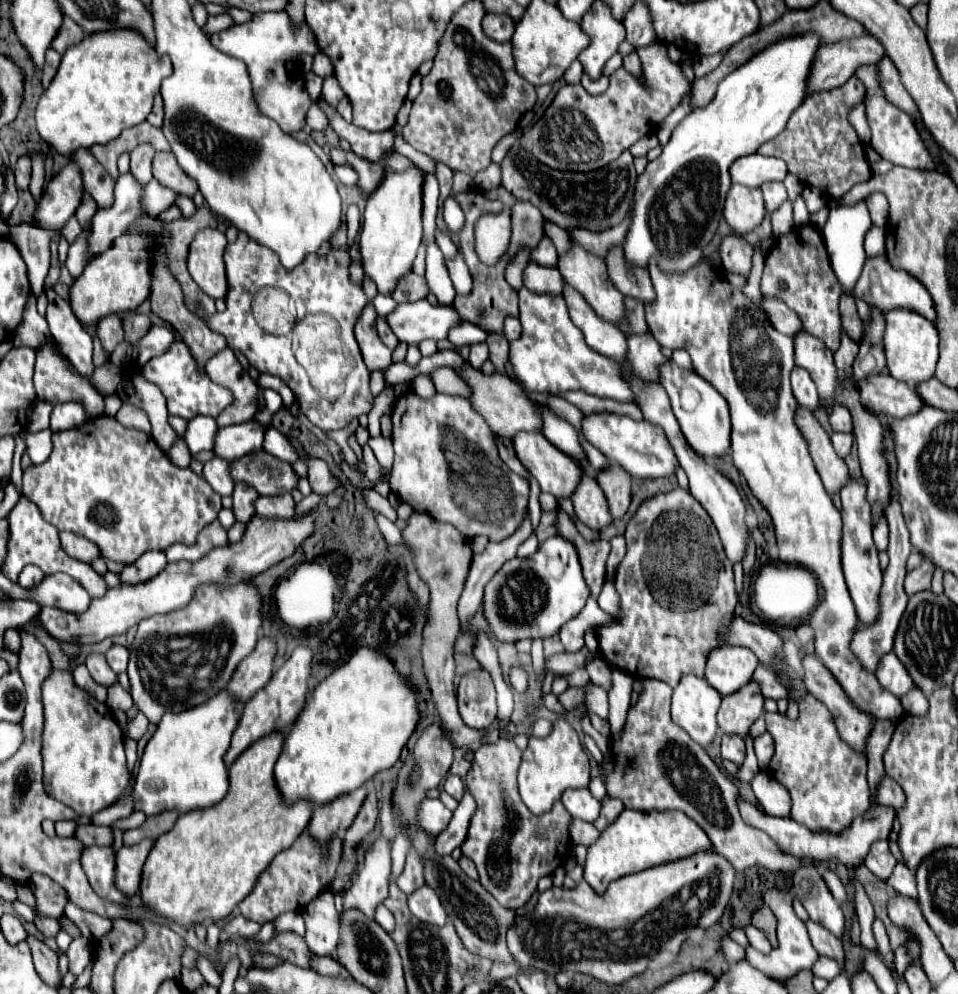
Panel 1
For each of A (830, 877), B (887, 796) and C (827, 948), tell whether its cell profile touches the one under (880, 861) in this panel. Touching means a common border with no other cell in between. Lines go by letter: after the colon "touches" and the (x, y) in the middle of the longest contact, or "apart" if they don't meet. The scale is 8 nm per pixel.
A: apart
B: apart
C: apart

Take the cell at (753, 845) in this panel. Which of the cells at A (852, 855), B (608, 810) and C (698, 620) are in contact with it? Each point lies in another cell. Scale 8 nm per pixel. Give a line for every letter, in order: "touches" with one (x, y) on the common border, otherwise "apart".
A: touches (766, 834)
B: touches (619, 800)
C: touches (658, 679)

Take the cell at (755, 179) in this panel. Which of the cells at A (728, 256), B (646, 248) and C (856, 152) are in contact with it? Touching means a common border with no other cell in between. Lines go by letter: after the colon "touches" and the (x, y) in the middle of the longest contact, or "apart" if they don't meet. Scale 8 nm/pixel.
A: apart
B: touches (733, 163)
C: touches (775, 156)

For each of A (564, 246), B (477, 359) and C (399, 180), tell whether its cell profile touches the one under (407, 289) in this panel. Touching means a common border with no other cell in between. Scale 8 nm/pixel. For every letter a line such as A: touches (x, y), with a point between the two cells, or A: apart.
A: apart
B: apart
C: touches (399, 281)

